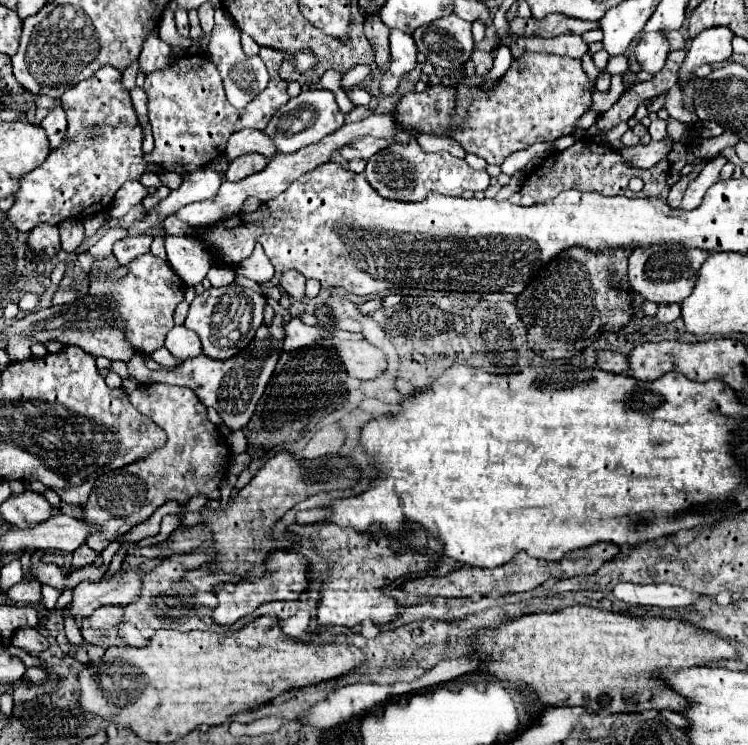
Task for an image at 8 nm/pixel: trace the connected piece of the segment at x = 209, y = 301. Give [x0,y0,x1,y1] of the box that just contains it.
[184,284,266,360]

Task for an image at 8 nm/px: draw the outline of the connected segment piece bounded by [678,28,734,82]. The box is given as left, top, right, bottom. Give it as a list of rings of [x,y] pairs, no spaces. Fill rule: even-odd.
[[[710,28],[700,32],[692,42],[690,50],[678,70],[678,80],[688,82],[694,76],[694,70],[702,64],[712,64],[712,62],[724,62],[732,56],[732,32],[728,28]]]

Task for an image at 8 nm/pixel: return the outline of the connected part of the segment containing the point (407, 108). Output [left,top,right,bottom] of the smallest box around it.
[394,86,456,136]

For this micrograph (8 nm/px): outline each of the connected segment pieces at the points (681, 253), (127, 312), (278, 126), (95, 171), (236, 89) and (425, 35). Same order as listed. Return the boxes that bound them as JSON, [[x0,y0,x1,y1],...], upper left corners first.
[[628,244,708,302],[88,252,186,354],[264,90,344,154],[6,66,146,232],[206,8,268,108],[412,14,474,70]]

